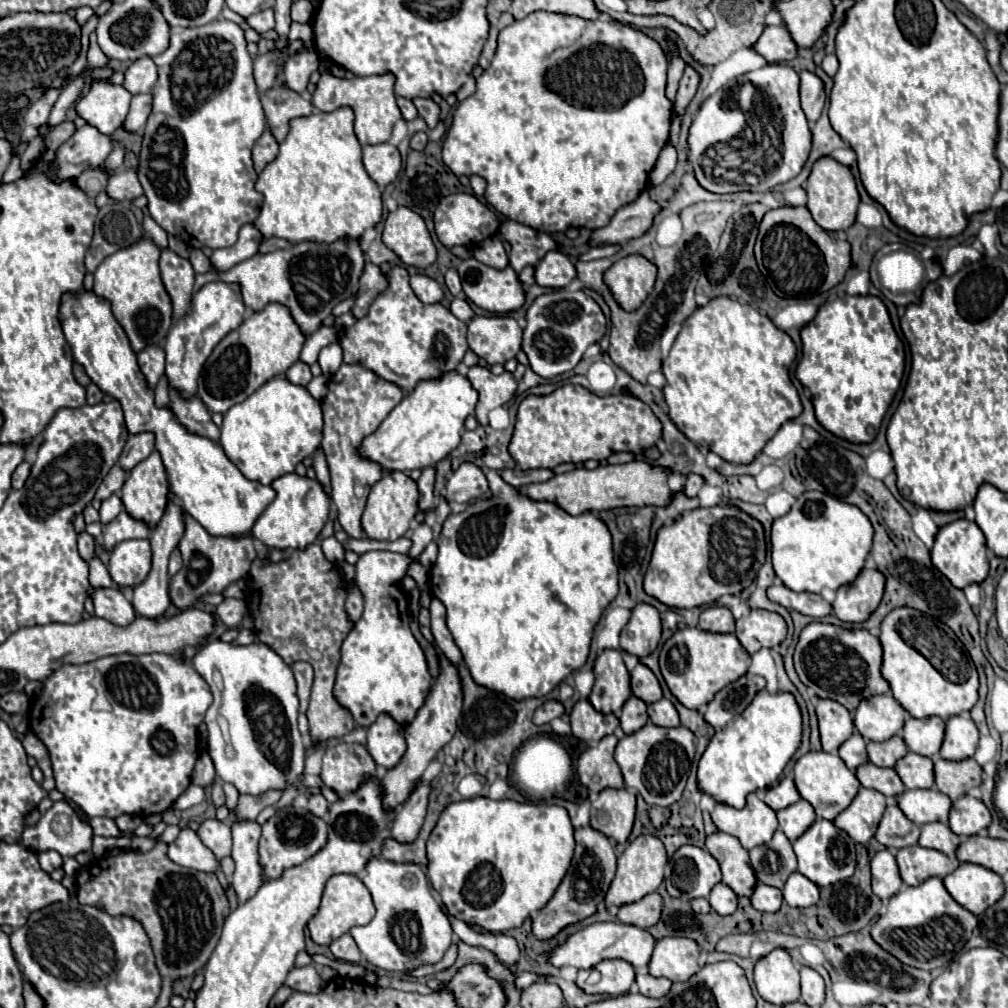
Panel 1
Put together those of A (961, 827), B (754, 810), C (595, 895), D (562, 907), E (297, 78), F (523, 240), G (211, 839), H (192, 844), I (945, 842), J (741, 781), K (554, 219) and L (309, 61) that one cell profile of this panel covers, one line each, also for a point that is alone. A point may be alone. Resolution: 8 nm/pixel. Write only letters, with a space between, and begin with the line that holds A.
A
B
C D
E L
F
G
H
I
J
K

